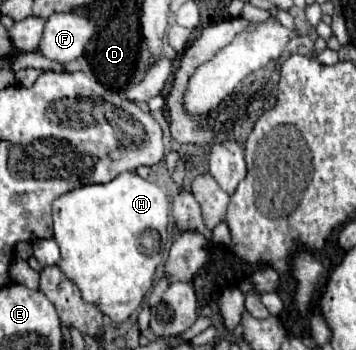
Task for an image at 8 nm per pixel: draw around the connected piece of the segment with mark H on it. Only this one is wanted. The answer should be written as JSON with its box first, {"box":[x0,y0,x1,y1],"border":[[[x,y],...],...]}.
{"box":[52,172,168,322],"border":[[[122,172],[120,176],[116,176],[112,182],[108,184],[92,184],[92,186],[82,186],[82,188],[76,188],[68,194],[62,194],[60,198],[54,200],[52,204],[52,218],[54,218],[54,240],[56,244],[60,246],[60,270],[80,288],[82,292],[82,298],[84,302],[90,302],[94,304],[102,314],[106,314],[112,322],[124,322],[128,320],[136,310],[140,310],[142,302],[144,302],[144,296],[152,290],[152,282],[154,282],[154,272],[158,268],[158,264],[162,262],[162,244],[166,242],[166,236],[168,236],[168,198],[166,194],[152,182],[140,178],[136,172]]]}

